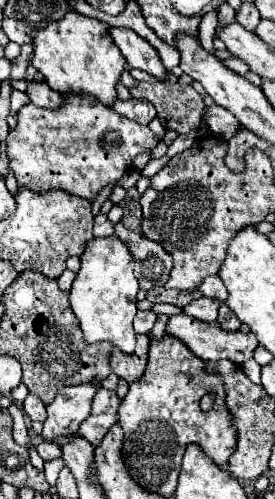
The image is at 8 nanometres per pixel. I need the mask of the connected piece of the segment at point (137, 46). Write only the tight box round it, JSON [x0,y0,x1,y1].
[108,27,166,81]

